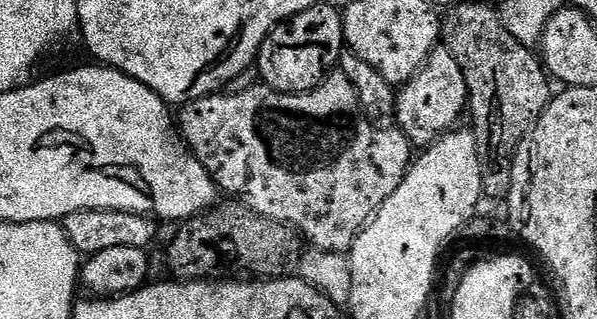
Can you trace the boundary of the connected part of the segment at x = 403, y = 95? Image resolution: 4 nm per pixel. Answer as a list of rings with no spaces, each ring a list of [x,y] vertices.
[[[437,48],[428,58],[427,65],[397,93],[394,111],[395,125],[404,132],[413,147],[427,148],[443,138],[445,134],[457,129],[461,125],[460,117],[463,116],[464,109],[469,109],[469,106],[468,81],[458,64],[458,60],[454,60],[454,56],[446,48]]]

